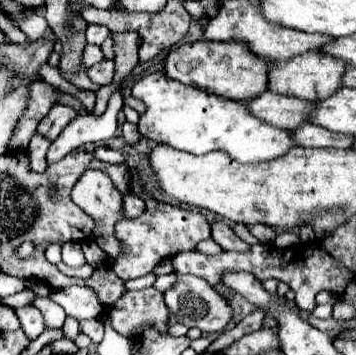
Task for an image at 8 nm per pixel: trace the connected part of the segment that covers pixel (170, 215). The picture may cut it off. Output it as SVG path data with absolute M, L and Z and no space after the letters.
M135 170L131 172L131 192L141 196L141 200L145 200L145 212L135 218L135 220L119 220L115 224L115 238L121 244L121 254L119 258L115 258L113 270L119 278L123 280L131 280L131 278L139 278L145 276L149 272L153 272L153 268L167 260L173 258L179 252L185 250L193 250L201 240L207 240L209 234L209 224L205 214L197 212L197 210L183 210L179 206L167 204L167 202L157 202L153 198L149 198L143 188L141 188L141 180L135 174Z

